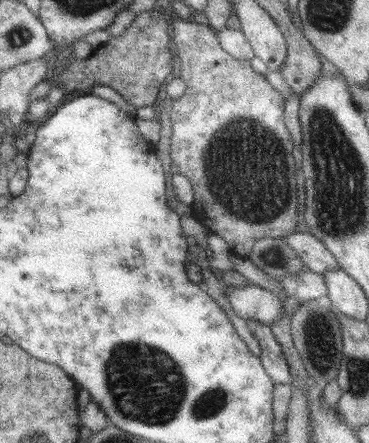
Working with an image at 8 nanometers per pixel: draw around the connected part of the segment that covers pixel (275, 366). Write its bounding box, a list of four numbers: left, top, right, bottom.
[247,320,293,384]

